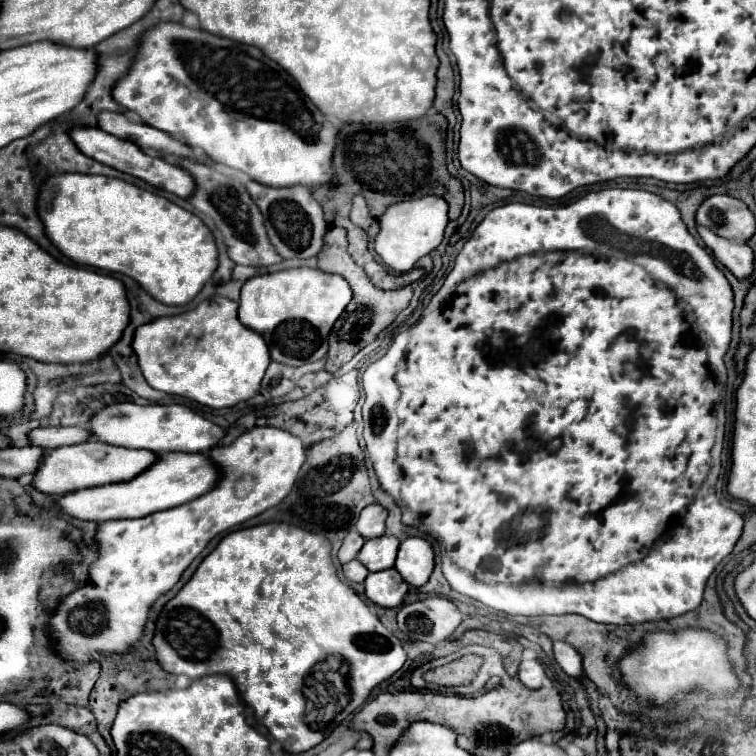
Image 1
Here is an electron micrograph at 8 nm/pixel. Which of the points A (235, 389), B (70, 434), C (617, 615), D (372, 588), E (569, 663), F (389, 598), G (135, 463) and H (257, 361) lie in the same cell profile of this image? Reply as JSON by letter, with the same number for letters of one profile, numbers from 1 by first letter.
{"A":1,"B":2,"C":3,"D":4,"E":5,"F":4,"G":6,"H":1}

